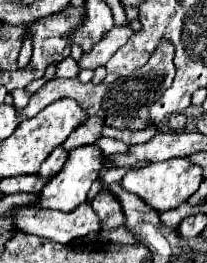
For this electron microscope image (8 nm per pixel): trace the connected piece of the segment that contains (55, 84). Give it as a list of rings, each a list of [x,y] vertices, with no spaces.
[[[163,42],[157,52],[151,56],[151,60],[141,68],[135,70],[135,74],[127,76],[127,78],[119,78],[113,84],[81,84],[77,78],[53,78],[47,80],[43,84],[43,88],[31,96],[27,108],[23,112],[19,112],[19,116],[23,118],[31,118],[35,114],[39,114],[45,106],[49,106],[55,100],[61,98],[73,98],[79,102],[79,106],[87,112],[87,114],[95,114],[99,116],[105,126],[117,128],[117,130],[145,130],[147,126],[155,126],[155,122],[149,116],[149,106],[151,102],[157,102],[163,96],[163,90],[167,90],[173,82],[175,76],[175,64],[173,64],[173,46],[169,42]]]

